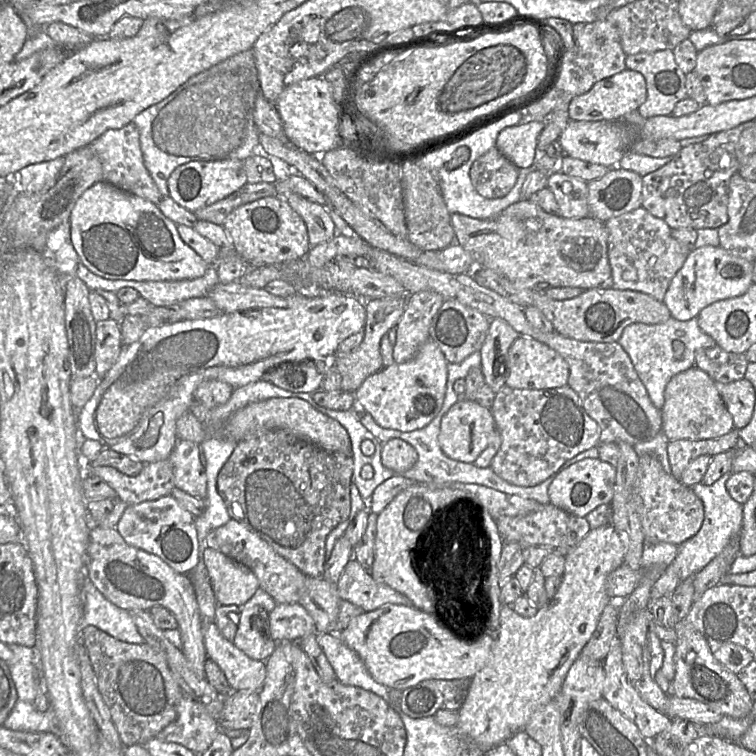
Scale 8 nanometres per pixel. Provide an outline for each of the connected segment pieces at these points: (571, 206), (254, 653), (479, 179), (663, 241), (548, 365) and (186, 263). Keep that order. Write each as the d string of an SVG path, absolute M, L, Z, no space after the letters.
M554 171L548 175L547 185L554 194L561 217L584 218L589 216L587 182Z
M260 606L242 608L233 644L249 658L266 661L278 645L270 635L269 613Z
M496 147L478 157L470 168L470 179L483 197L500 198L509 193L516 183L519 169Z
M645 208L613 217L604 222L608 230L608 259L612 272L612 287L643 292L662 301L675 274L692 250L671 235L671 228Z
M519 335L507 353L508 376L505 385L519 389L548 389L567 384L569 367L565 359L548 345L529 336Z
M104 181L95 183L79 197L71 211L69 223L71 242L77 252L80 262L93 274L105 279L131 281L191 280L202 277L209 267L209 265L207 265L206 262L181 239L177 230L177 224L165 217L160 211L158 205L150 202L149 200L121 190L120 188Z

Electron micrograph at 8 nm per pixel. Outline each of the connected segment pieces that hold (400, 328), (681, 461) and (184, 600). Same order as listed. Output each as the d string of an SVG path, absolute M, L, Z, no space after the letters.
M433 291L408 294L406 308L396 325L396 342L393 345L395 363L404 363L415 357L430 338L432 319L445 300Z
M733 428L728 433L708 439L671 439L668 441L667 453L671 474L680 479L688 464L702 454L713 456L736 447L739 437L738 428Z
M93 523L89 533L86 575L106 599L122 609L149 611L154 606L167 608L178 623L182 652L189 666L198 676L205 677L208 656L204 646L204 620L187 574L175 572L157 556L127 544L116 528L102 528Z

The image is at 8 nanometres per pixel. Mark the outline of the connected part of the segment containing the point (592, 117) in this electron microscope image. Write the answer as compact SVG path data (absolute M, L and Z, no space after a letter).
M624 69L623 71L596 82L589 91L574 97L567 112L573 121L610 121L618 120L624 115L635 111L644 103L647 97L646 81L637 71Z

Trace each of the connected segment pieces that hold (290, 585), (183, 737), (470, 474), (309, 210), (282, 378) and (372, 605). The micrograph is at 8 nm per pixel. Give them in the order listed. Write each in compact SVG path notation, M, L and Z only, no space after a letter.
M230 519L226 524L212 530L206 537L206 547L217 550L251 569L258 579L260 589L266 591L277 604L298 603L306 575L242 523Z
M187 695L177 703L177 717L156 736L164 742L178 743L201 755L219 732L219 724L205 706Z
M479 352L472 353L460 363L448 363L446 393L442 407L438 412L438 414L434 417L434 419L421 429L407 432L394 429L386 429L378 425L371 416L371 414L368 412L360 419L360 421L368 431L370 431L377 439L379 439L384 444L392 438L400 438L408 442L416 449L418 459L414 464L414 466L404 473L395 473L395 475L402 475L404 477L411 479L415 483L421 483L423 485L428 485L431 487L444 487L447 486L448 484L457 482L479 484L501 491L509 495L518 495L523 498L533 499L543 505L550 503L548 488L555 475L550 476L543 482L532 487L517 486L510 484L507 481L500 478L498 475L495 474L495 472L490 467L481 468L476 466L474 463L465 463L453 460L448 456L446 456L443 453L442 449L440 448L438 443L438 434L440 430L441 420L443 416L447 413L447 411L450 409L450 407L454 403L456 403L458 399L461 397L454 391L453 388L454 382L459 378L465 378L471 368L480 366L481 366L481 356Z
M290 193L285 200L305 222L310 248L331 240L337 234L327 207L297 193Z
M329 359L284 362L267 371L261 380L290 392L314 393L321 388Z
M354 558L346 564L336 585L342 601L356 605L364 612L372 612L386 604L413 607L409 598L374 580Z

